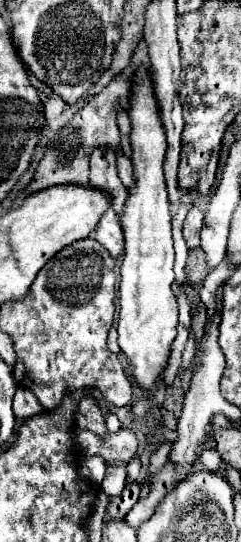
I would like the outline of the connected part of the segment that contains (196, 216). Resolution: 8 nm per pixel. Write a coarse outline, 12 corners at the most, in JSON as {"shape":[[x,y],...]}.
{"shape":[[190,208],[184,220],[186,246],[200,246],[200,230],[204,214],[200,208]]}

